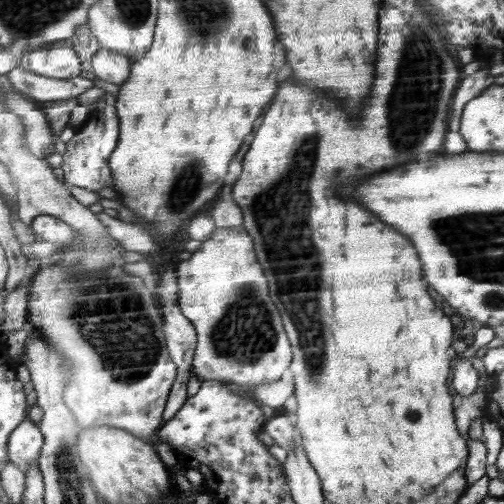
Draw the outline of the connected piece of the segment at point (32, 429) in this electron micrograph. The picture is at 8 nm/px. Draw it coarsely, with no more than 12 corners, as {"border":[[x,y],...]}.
{"border":[[30,417],[12,433],[9,457],[28,468],[39,462],[45,434]]}

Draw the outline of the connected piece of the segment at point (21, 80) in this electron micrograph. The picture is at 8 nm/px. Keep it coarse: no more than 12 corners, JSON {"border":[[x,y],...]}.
{"border":[[22,65],[9,76],[18,91],[44,102],[78,98],[97,86]]}

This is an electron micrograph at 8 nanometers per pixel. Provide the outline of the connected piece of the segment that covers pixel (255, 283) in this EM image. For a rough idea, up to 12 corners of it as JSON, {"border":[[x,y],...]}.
{"border":[[219,228],[179,275],[194,374],[276,382],[290,342],[252,236]]}

